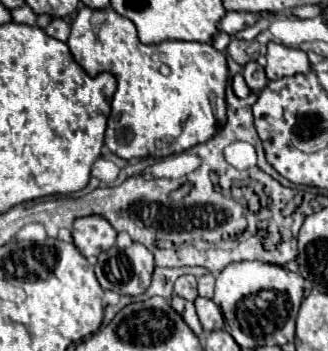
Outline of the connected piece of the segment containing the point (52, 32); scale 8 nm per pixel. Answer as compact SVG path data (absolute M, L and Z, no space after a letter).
M55 17L55 19L47 25L45 33L47 33L49 37L53 37L53 39L67 41L67 37L69 37L69 25L67 25L63 19L57 19L57 17Z

